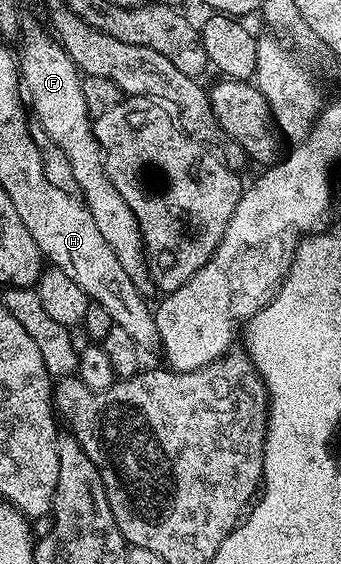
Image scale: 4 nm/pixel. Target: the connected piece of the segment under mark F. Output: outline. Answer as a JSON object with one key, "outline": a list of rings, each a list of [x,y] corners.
{"outline":[[[27,28],[22,32],[24,49],[18,52],[18,67],[35,123],[37,120],[44,131],[43,135],[65,152],[74,179],[80,187],[82,202],[90,210],[102,238],[106,238],[110,250],[114,250],[114,258],[118,258],[130,282],[134,282],[141,294],[148,294],[148,291],[153,291],[154,285],[148,273],[148,256],[144,253],[142,230],[138,226],[138,218],[134,218],[134,210],[126,206],[122,194],[118,194],[114,182],[110,182],[108,177],[104,151],[96,140],[94,120],[88,113],[83,97],[82,73],[51,31]]]}

